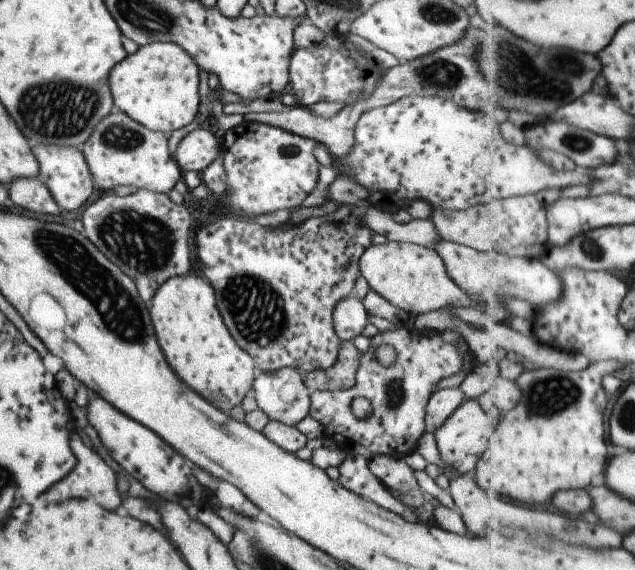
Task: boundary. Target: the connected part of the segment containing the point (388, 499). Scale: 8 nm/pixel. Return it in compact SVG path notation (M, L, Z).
M352 453L346 454L340 465L337 465L337 482L347 490L363 497L378 507L387 509L406 521L416 522L414 510L398 501L382 484L378 478L370 473L367 460Z

